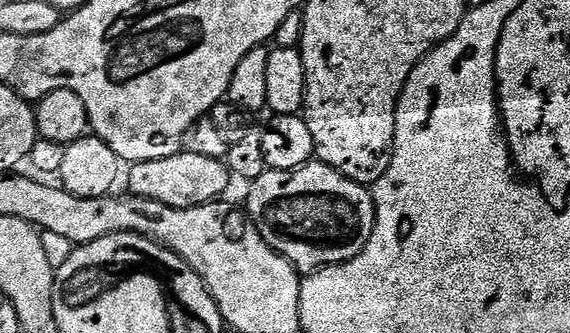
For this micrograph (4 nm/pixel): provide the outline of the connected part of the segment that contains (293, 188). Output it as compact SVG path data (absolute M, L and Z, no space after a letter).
M312 161L296 171L269 169L257 177L250 187L251 192L248 193L245 204L247 214L255 222L264 241L281 257L288 259L300 273L318 271L320 267L334 267L337 263L357 257L373 233L375 202L371 199L370 190L324 163Z

